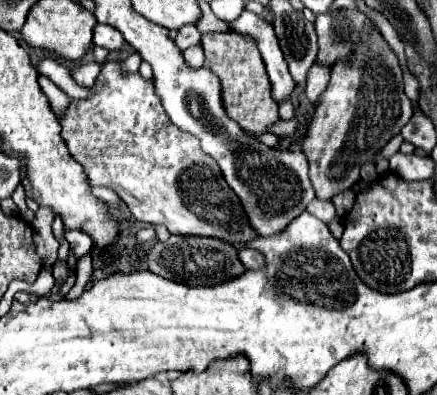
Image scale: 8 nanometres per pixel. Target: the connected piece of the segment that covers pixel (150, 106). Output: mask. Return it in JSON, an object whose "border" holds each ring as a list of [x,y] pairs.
{"border":[[[106,62],[102,64],[102,72],[92,90],[94,96],[90,100],[72,100],[70,108],[60,118],[62,138],[72,158],[86,170],[92,186],[106,186],[114,190],[126,202],[136,220],[152,226],[164,224],[170,234],[216,236],[234,246],[258,238],[248,222],[242,202],[226,184],[214,158],[202,152],[196,136],[190,136],[170,122],[162,102],[154,94],[152,80],[144,80],[138,72],[120,74],[118,62]]]}

